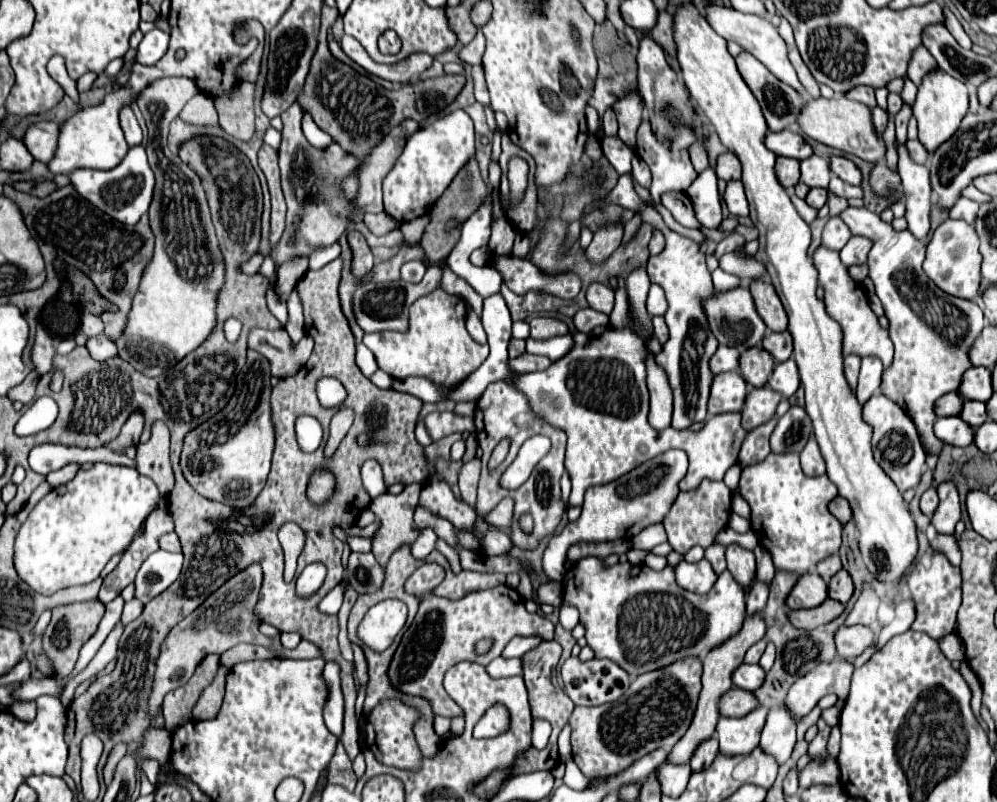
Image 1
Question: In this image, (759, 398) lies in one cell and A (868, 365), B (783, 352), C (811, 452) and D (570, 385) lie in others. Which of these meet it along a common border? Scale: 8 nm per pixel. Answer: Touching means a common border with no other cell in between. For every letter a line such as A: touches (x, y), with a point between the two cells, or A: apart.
A: apart
B: apart
C: apart
D: touches (741, 422)

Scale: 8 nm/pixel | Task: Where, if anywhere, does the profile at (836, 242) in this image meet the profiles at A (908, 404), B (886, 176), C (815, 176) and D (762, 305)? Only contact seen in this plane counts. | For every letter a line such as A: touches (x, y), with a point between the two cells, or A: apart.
A: touches (846, 225)
B: apart
C: apart
D: apart

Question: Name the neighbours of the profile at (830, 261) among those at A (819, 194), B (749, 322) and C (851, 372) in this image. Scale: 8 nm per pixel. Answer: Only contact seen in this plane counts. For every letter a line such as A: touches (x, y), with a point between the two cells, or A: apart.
A: apart
B: apart
C: touches (854, 354)

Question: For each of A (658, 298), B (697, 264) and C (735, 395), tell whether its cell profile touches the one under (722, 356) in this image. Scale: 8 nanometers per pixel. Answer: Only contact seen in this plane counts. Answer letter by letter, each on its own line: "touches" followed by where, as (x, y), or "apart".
A: apart
B: touches (710, 359)
C: touches (726, 372)

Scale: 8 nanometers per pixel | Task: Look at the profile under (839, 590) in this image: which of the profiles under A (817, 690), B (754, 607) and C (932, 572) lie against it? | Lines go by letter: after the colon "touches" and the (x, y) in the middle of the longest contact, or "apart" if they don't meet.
A: apart
B: apart
C: apart

